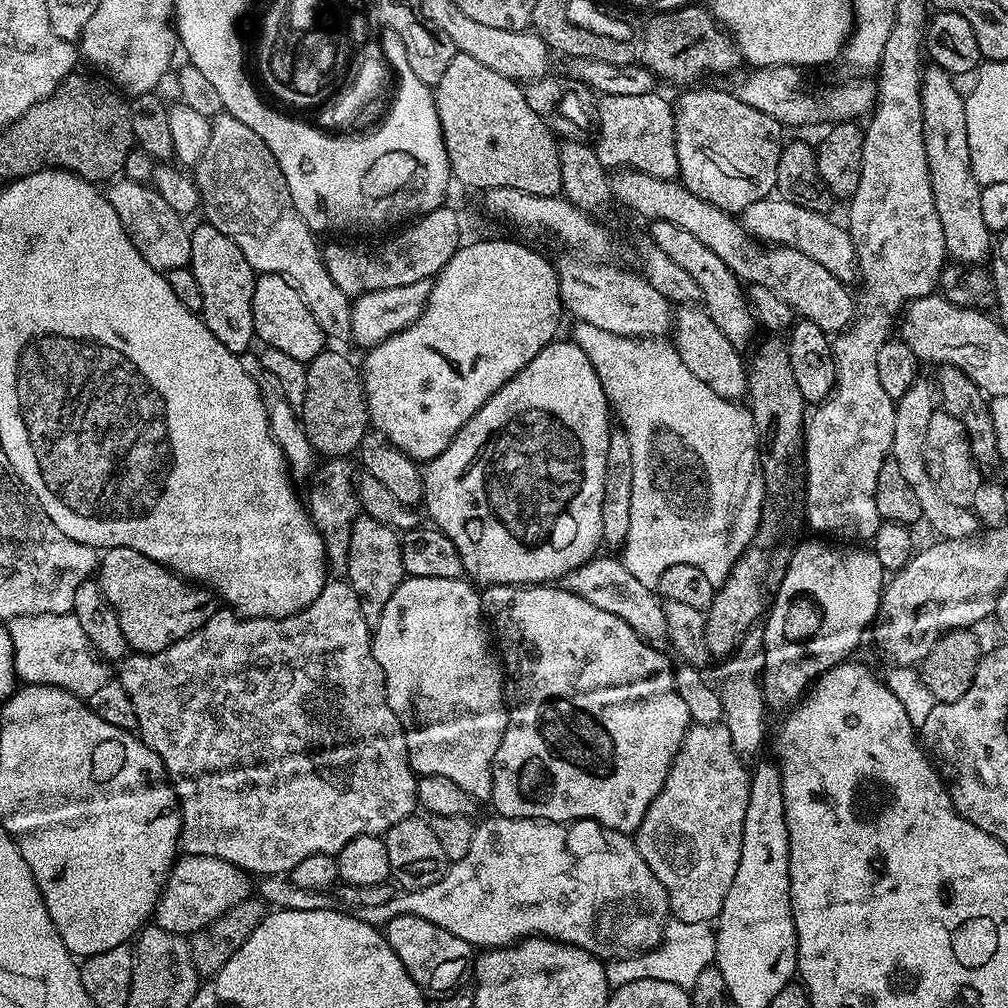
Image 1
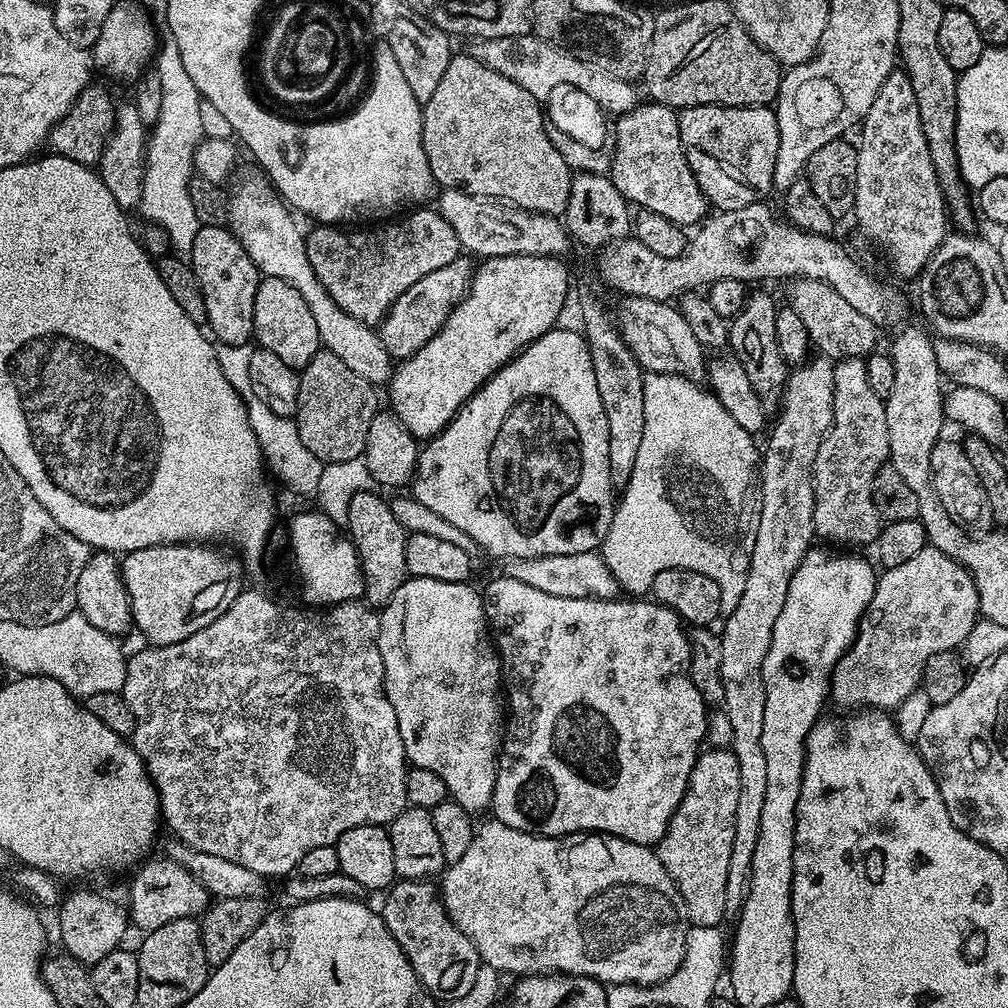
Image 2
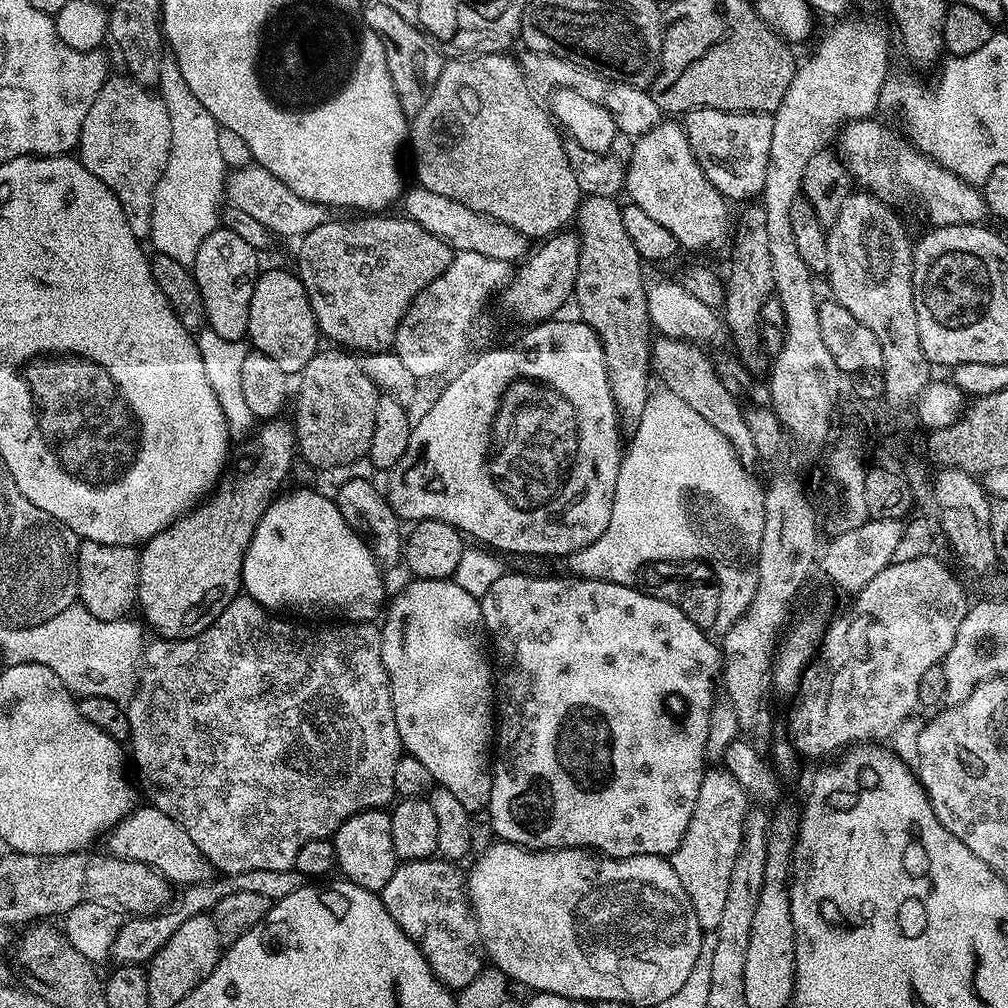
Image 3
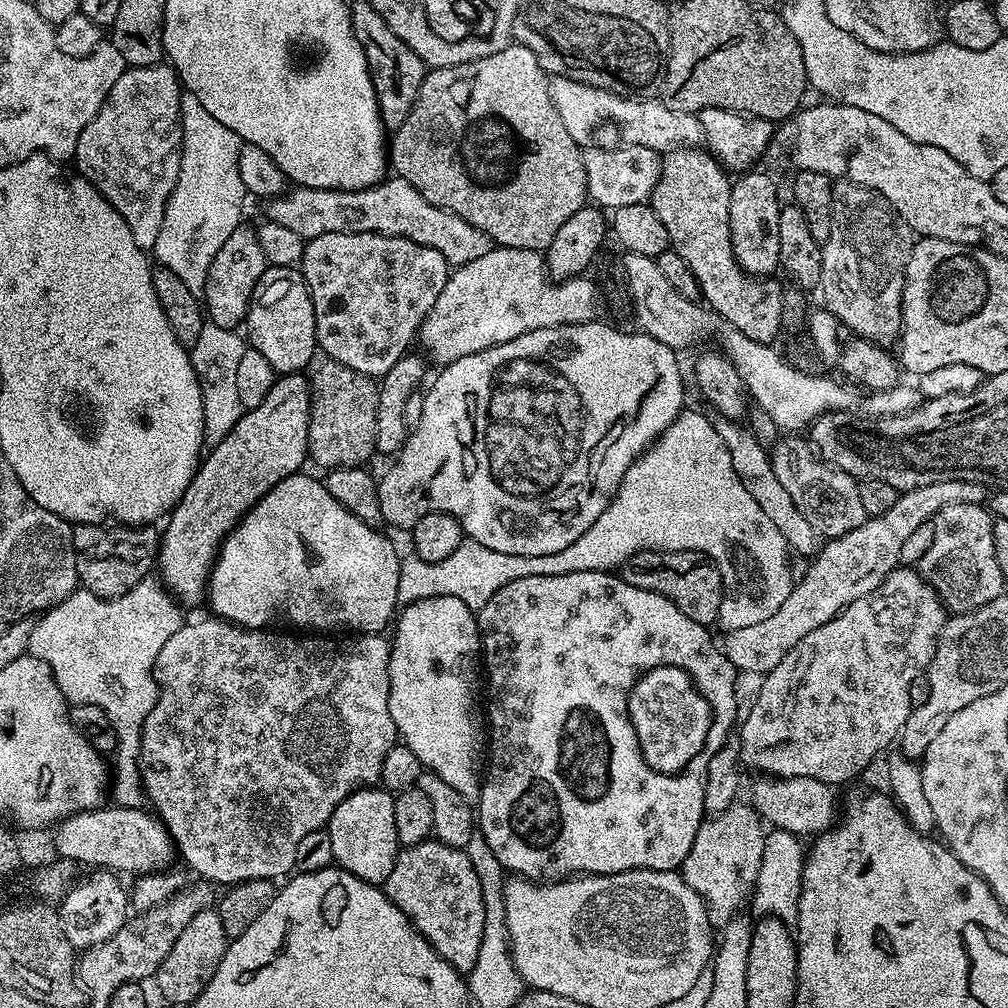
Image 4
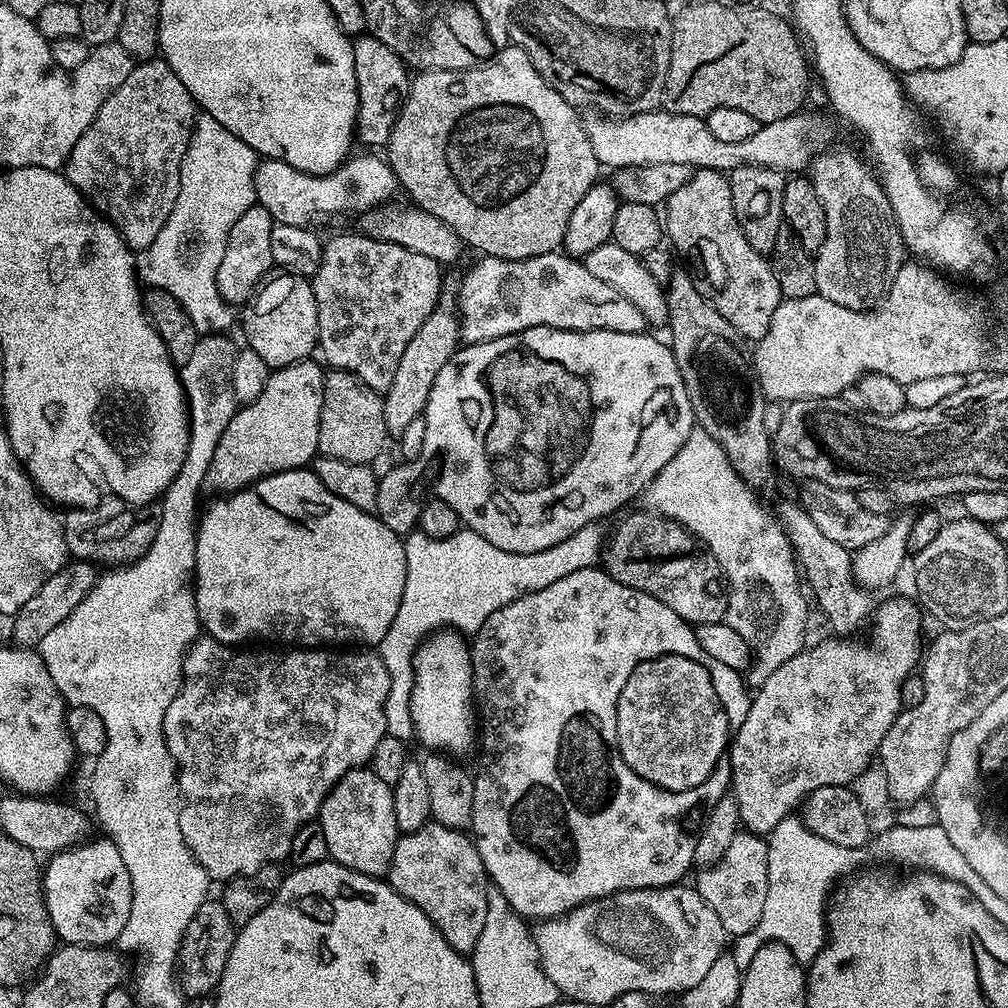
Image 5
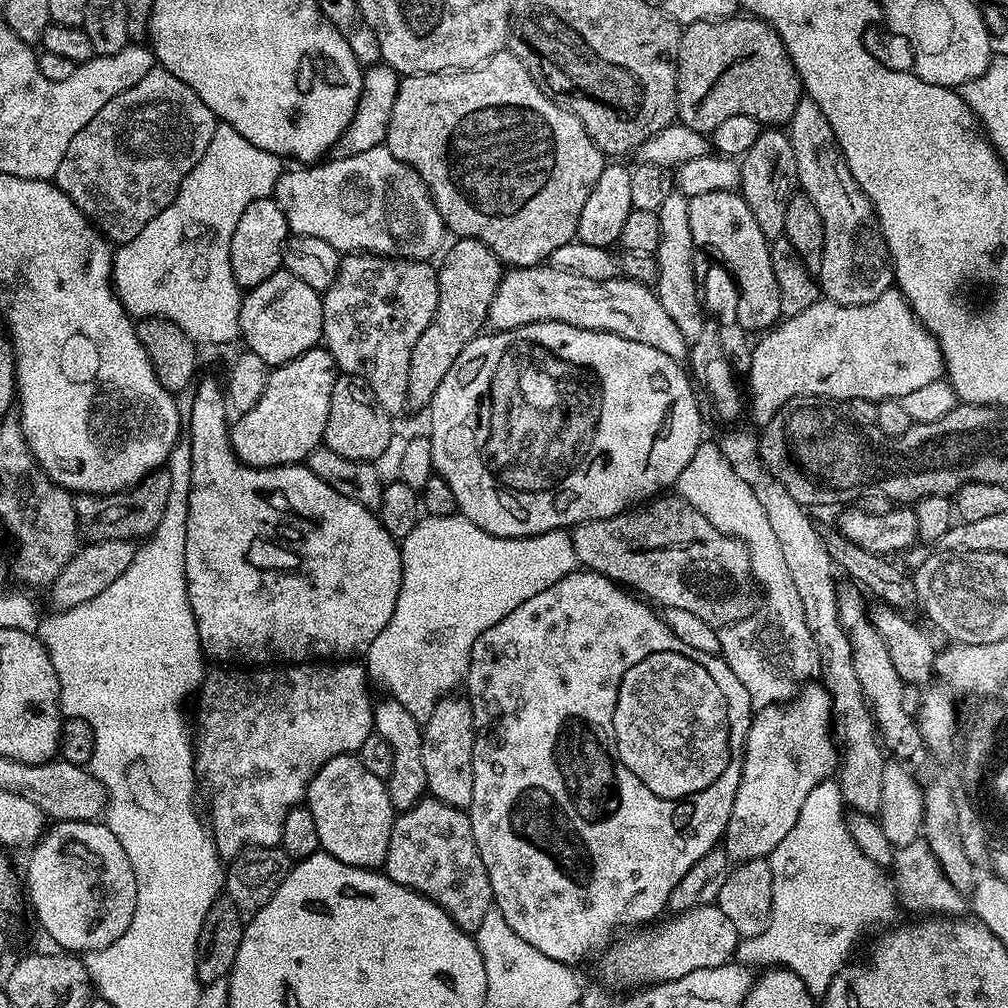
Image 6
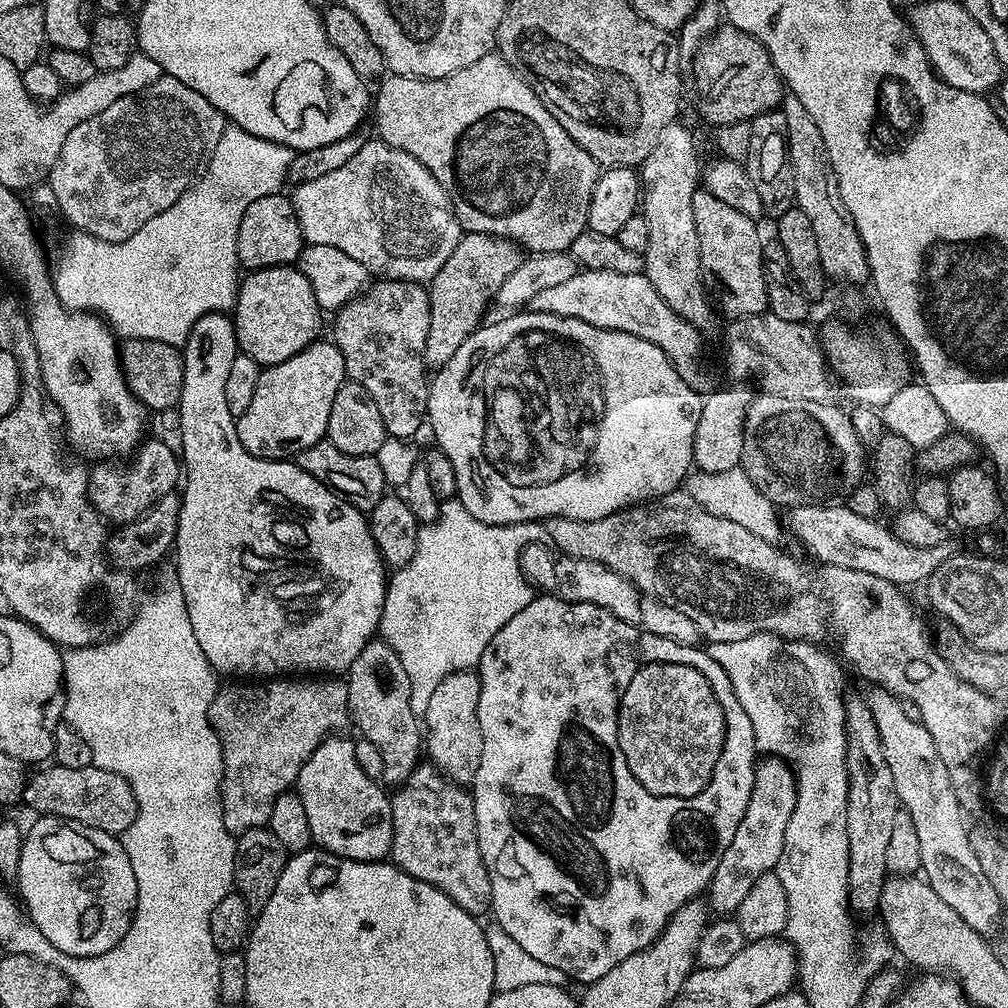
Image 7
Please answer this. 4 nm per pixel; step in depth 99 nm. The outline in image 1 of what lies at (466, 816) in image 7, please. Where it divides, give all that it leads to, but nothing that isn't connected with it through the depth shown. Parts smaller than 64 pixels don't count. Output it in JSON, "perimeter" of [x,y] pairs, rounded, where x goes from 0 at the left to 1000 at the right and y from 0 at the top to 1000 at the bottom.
{"perimeter":[[[396,909],[384,917],[380,926],[387,935],[391,946],[395,946],[395,954],[403,958],[403,966],[411,970],[413,977],[422,986],[429,986],[429,984],[443,986],[449,983],[459,973],[456,971],[463,964],[465,967],[469,959],[470,941],[468,938],[458,935],[454,927],[446,927],[446,923],[438,923],[438,919],[431,919],[431,915],[423,915],[423,911]]]}

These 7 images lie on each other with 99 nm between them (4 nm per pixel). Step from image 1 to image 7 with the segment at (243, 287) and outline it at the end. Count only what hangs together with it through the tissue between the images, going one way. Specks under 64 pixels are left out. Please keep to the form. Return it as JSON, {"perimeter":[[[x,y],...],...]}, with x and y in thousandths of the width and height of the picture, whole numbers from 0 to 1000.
{"perimeter":[[[285,193],[256,196],[256,200],[248,200],[248,204],[244,204],[244,212],[240,212],[240,224],[236,224],[236,256],[243,267],[293,263],[303,241],[294,209]]]}

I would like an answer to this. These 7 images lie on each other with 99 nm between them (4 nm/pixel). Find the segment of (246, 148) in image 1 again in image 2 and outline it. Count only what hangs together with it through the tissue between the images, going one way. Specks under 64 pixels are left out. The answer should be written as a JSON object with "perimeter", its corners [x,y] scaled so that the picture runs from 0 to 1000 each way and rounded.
{"perimeter":[[[265,178],[242,179],[226,199],[225,225],[234,233],[236,240],[248,252],[248,260],[258,269],[259,275],[271,274],[280,280],[288,280],[300,296],[304,296],[304,304],[308,304],[308,312],[312,312],[312,319],[315,319],[315,331],[318,342],[327,351],[332,351],[343,359],[346,367],[363,375],[370,383],[384,382],[391,368],[389,352],[377,337],[377,330],[372,324],[355,319],[355,315],[347,315],[347,312],[339,309],[323,292],[323,284],[315,280],[312,272],[312,264],[308,264],[308,256],[304,256],[302,243],[303,231],[294,223],[295,215],[291,213],[285,202],[278,197],[278,191],[270,186]]]}

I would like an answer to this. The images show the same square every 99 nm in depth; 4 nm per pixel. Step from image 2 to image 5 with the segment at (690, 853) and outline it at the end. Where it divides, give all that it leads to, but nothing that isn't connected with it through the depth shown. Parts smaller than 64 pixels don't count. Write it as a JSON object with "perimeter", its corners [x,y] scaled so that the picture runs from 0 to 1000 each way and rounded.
{"perimeter":[[[741,823],[731,824],[720,847],[711,857],[699,861],[688,880],[698,894],[712,907],[719,926],[729,931],[744,927],[756,911],[756,899],[760,896],[760,875],[762,874],[762,834],[757,828]]]}

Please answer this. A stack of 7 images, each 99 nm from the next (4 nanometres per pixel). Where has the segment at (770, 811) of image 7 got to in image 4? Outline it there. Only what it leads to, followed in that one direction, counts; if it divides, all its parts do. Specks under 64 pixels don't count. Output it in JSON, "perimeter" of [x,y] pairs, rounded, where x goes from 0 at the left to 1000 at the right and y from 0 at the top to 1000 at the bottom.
{"perimeter":[[[890,562],[871,580],[868,587],[851,593],[851,597],[843,597],[843,601],[836,603],[833,610],[828,611],[823,617],[812,621],[812,625],[804,625],[804,629],[800,629],[800,633],[796,633],[792,637],[792,641],[788,641],[788,645],[784,645],[784,649],[780,649],[780,653],[776,653],[776,657],[772,657],[772,661],[768,661],[768,665],[760,668],[757,672],[758,680],[755,681],[754,688],[751,688],[750,695],[747,696],[746,703],[743,704],[742,711],[738,714],[738,719],[736,719],[737,714],[733,719],[735,722],[732,733],[737,757],[741,761],[743,758],[744,761],[751,762],[751,767],[776,773],[808,772],[824,780],[832,780],[831,778],[837,778],[840,774],[847,773],[884,734],[886,737],[892,731],[893,725],[897,723],[897,718],[901,715],[901,710],[906,703],[903,696],[903,677],[907,677],[907,673],[920,668],[923,657],[927,653],[927,645],[933,632],[933,626],[937,623],[938,614],[938,604],[933,588],[913,570],[908,563]]]}

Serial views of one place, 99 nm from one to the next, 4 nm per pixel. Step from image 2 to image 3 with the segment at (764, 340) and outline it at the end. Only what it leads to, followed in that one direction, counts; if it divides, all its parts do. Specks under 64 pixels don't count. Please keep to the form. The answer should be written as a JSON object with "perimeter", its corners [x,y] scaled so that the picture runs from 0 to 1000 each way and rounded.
{"perimeter":[[[746,200],[734,214],[734,231],[726,242],[726,271],[720,274],[720,289],[716,316],[724,330],[737,362],[746,371],[752,371],[764,361],[754,334],[754,313],[756,304],[767,297],[770,281],[768,280],[768,264],[764,256],[763,233],[760,232],[760,208],[753,201]]]}

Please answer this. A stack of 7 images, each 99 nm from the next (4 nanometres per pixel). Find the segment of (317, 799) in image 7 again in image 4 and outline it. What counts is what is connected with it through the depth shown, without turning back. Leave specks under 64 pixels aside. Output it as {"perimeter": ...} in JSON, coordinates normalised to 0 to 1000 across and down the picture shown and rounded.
{"perimeter":[[[366,780],[348,786],[331,804],[323,818],[331,839],[331,854],[342,865],[359,871],[364,877],[380,879],[391,863],[393,849],[399,840],[391,823],[391,790],[377,780]]]}

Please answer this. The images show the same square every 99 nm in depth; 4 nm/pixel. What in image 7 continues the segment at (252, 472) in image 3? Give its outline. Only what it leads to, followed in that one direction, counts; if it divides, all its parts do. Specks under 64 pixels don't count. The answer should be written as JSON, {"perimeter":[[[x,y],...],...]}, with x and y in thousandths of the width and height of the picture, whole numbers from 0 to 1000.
{"perimeter":[[[314,336],[292,355],[265,362],[259,368],[248,403],[234,414],[236,435],[248,450],[261,456],[285,456],[324,434],[327,403],[331,403],[331,391],[335,391],[343,370],[335,343],[322,337]]]}

